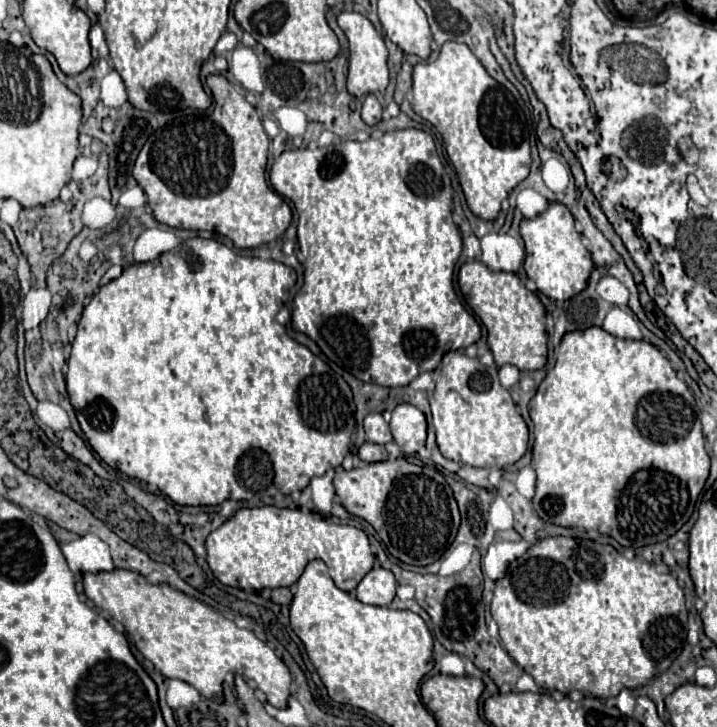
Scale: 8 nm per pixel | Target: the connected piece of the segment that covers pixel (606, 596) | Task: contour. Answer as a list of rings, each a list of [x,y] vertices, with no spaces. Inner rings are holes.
[[[565,536],[557,538],[545,538],[537,544],[533,544],[517,562],[509,564],[509,570],[505,578],[495,582],[495,592],[493,592],[493,602],[491,602],[491,616],[499,626],[499,638],[507,650],[507,654],[529,674],[533,676],[535,684],[541,690],[559,690],[563,694],[569,694],[571,690],[579,692],[589,692],[595,698],[607,700],[611,696],[617,696],[623,688],[639,688],[645,686],[657,672],[665,672],[673,660],[681,654],[685,646],[685,636],[687,636],[687,608],[685,608],[685,596],[683,590],[679,588],[675,576],[657,572],[655,566],[651,566],[645,560],[627,560],[621,556],[613,546],[603,546],[591,540],[573,540]]]

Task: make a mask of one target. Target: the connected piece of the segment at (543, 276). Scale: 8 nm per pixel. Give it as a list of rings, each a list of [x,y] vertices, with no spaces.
[[[551,202],[547,212],[531,220],[525,218],[521,222],[521,238],[527,250],[525,272],[537,284],[537,290],[551,300],[569,300],[573,294],[581,294],[581,290],[585,290],[593,272],[593,260],[575,230],[575,220],[567,206]]]

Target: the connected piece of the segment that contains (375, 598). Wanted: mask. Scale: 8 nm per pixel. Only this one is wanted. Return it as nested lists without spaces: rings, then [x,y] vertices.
[[[375,566],[359,582],[359,586],[355,588],[355,596],[357,600],[371,604],[371,606],[389,606],[391,600],[395,598],[395,588],[397,588],[395,576],[389,570]]]

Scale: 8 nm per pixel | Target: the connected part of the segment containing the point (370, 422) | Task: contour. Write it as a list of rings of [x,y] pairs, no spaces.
[[[369,414],[365,418],[365,434],[367,434],[367,440],[375,442],[375,444],[393,442],[393,436],[389,432],[389,424],[385,422],[385,418],[381,414]]]

